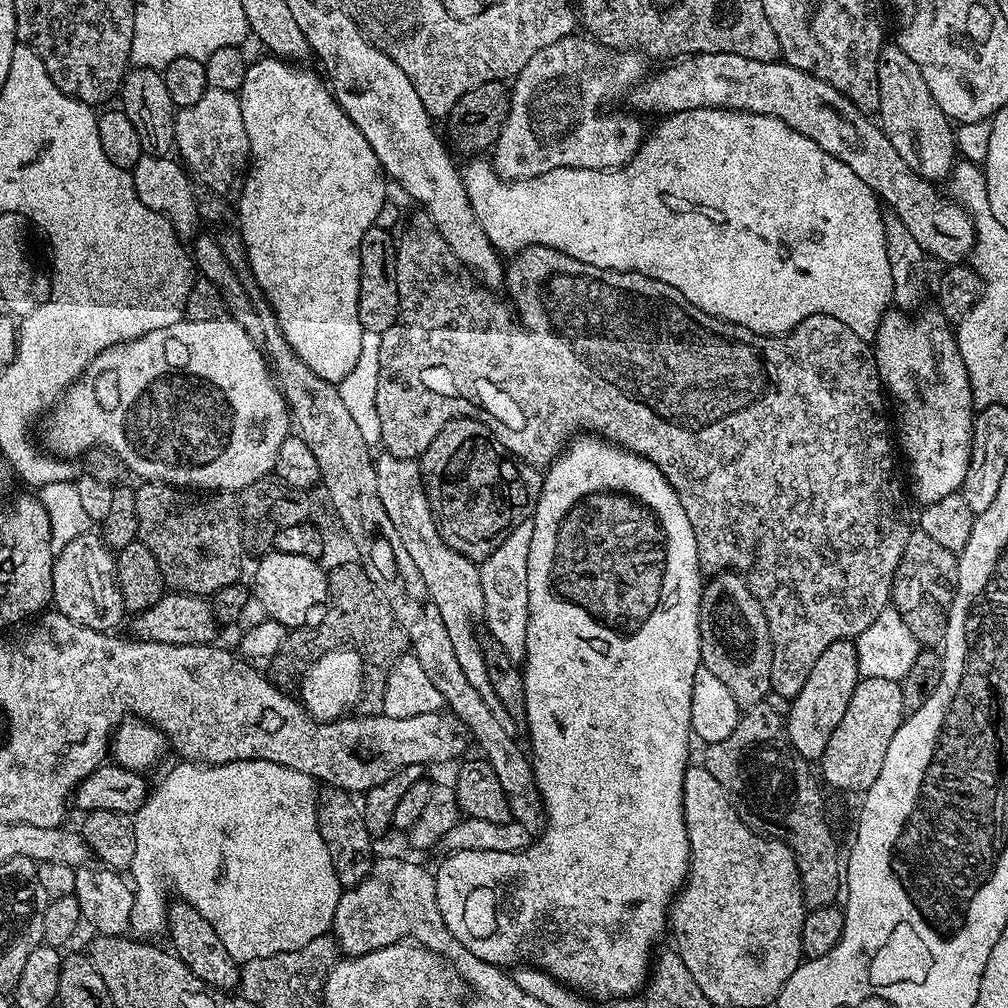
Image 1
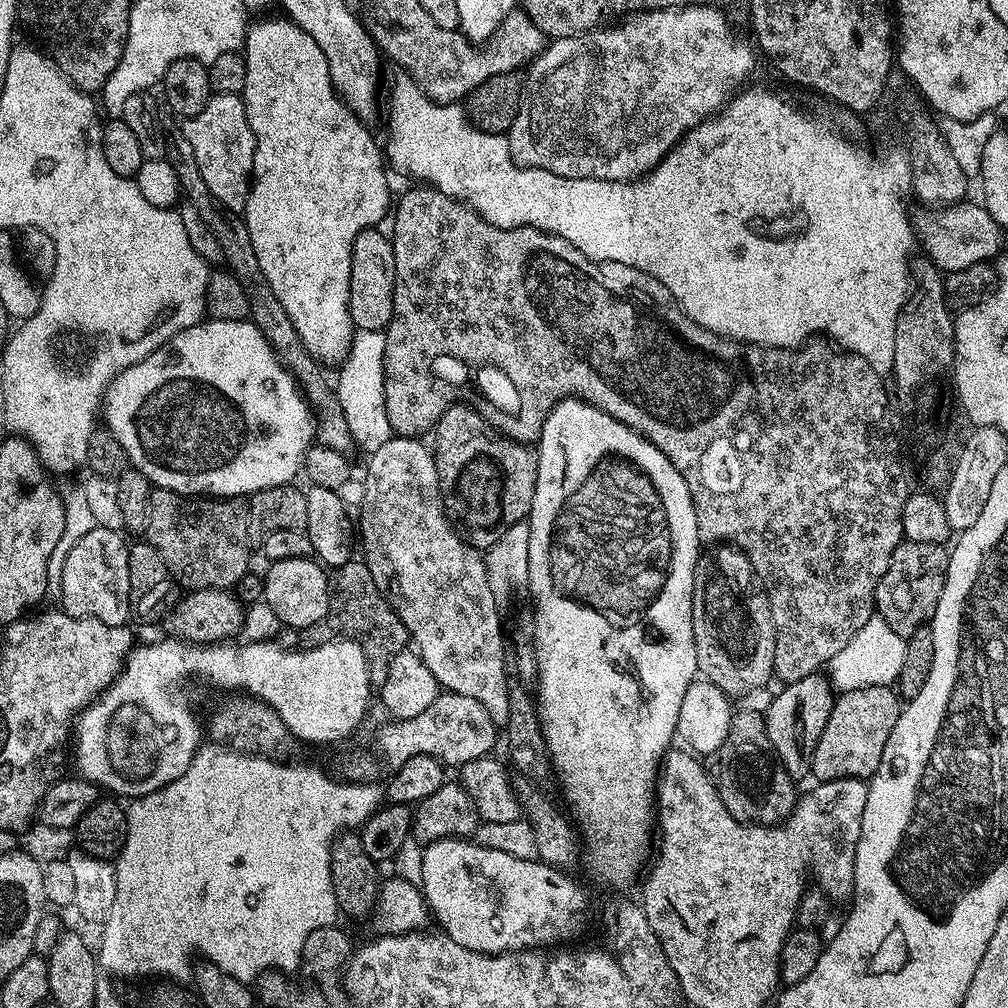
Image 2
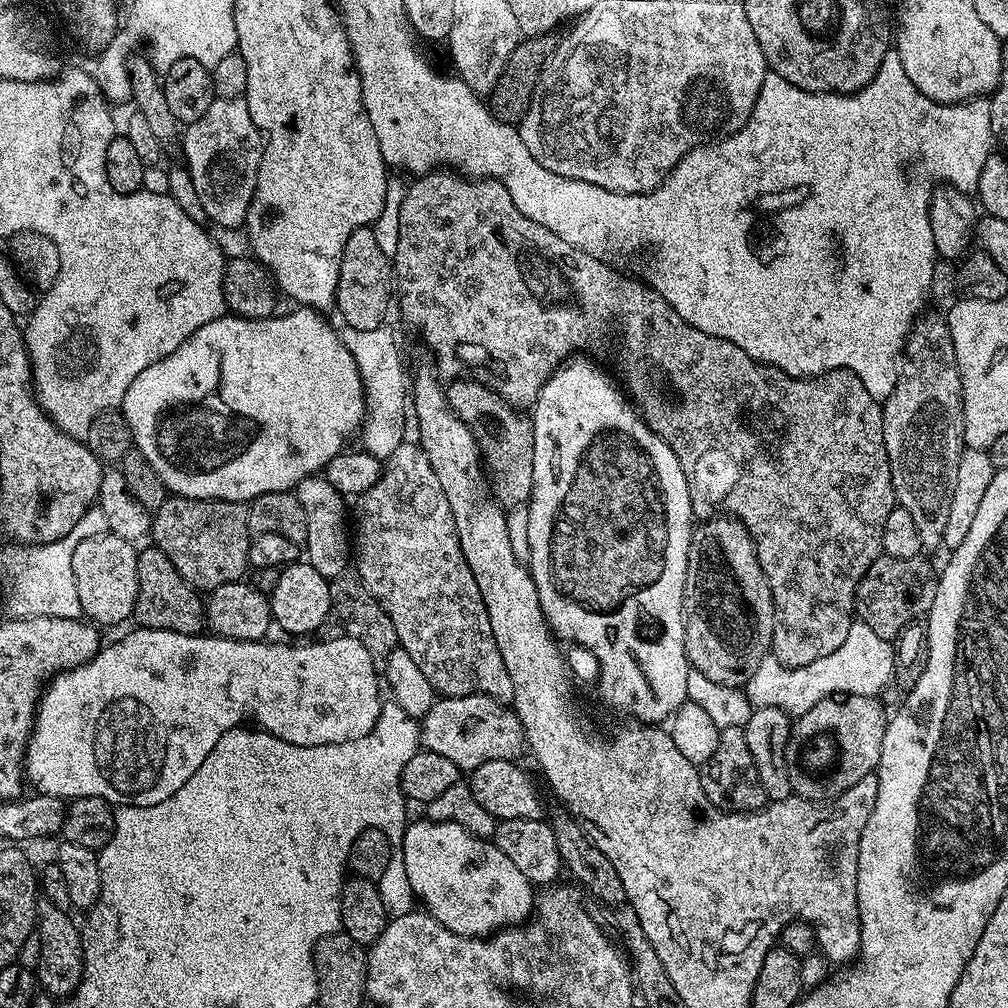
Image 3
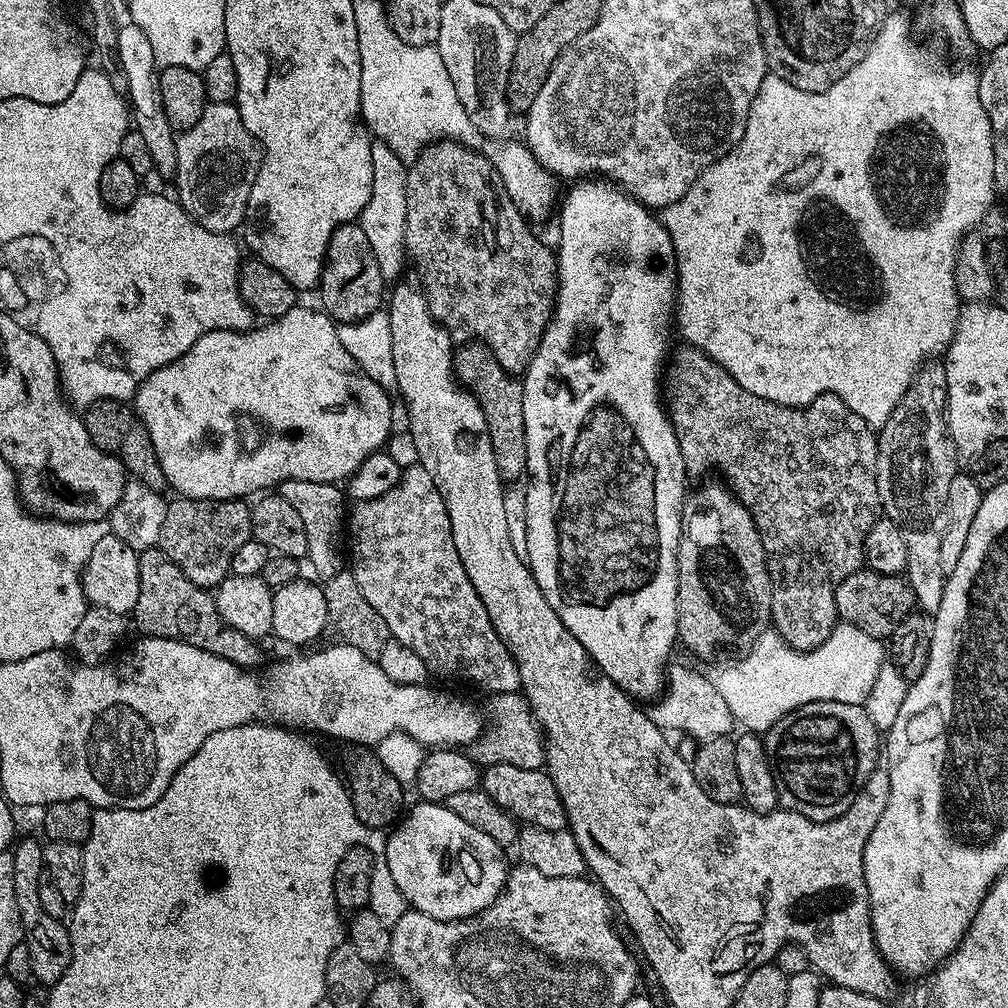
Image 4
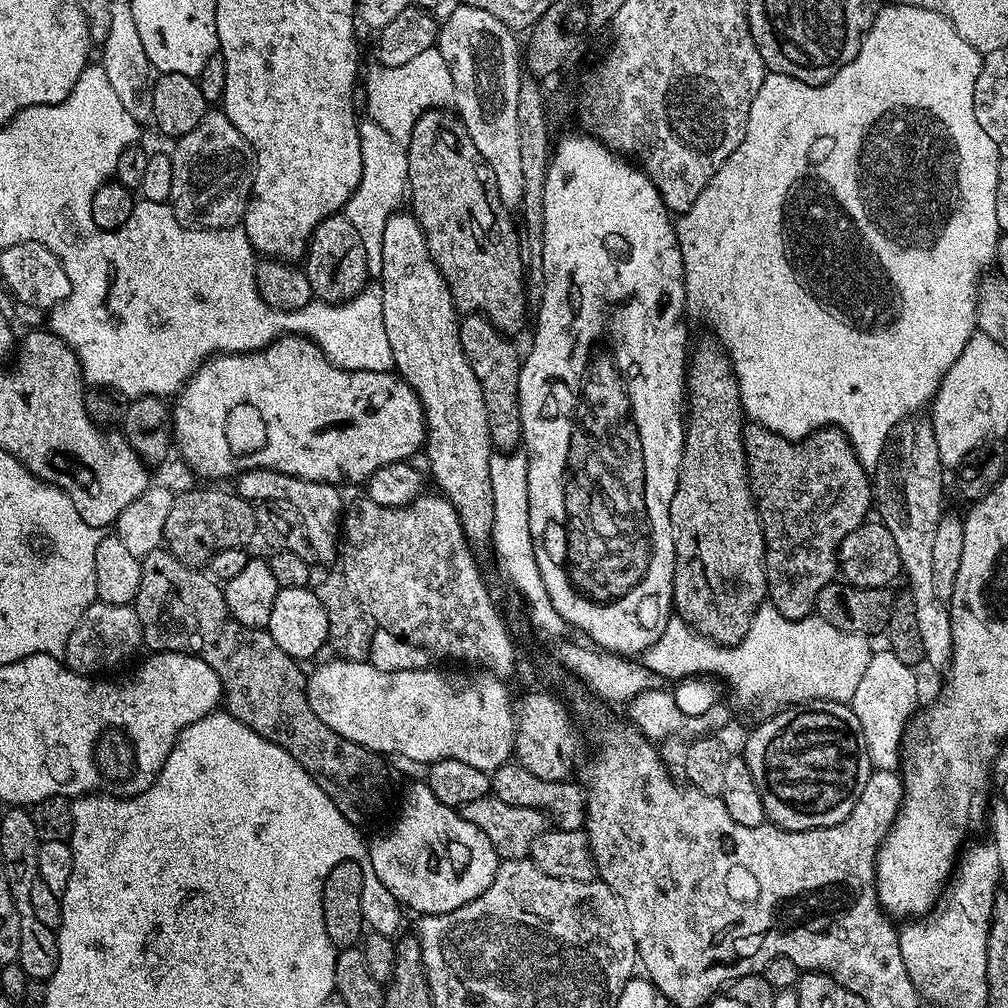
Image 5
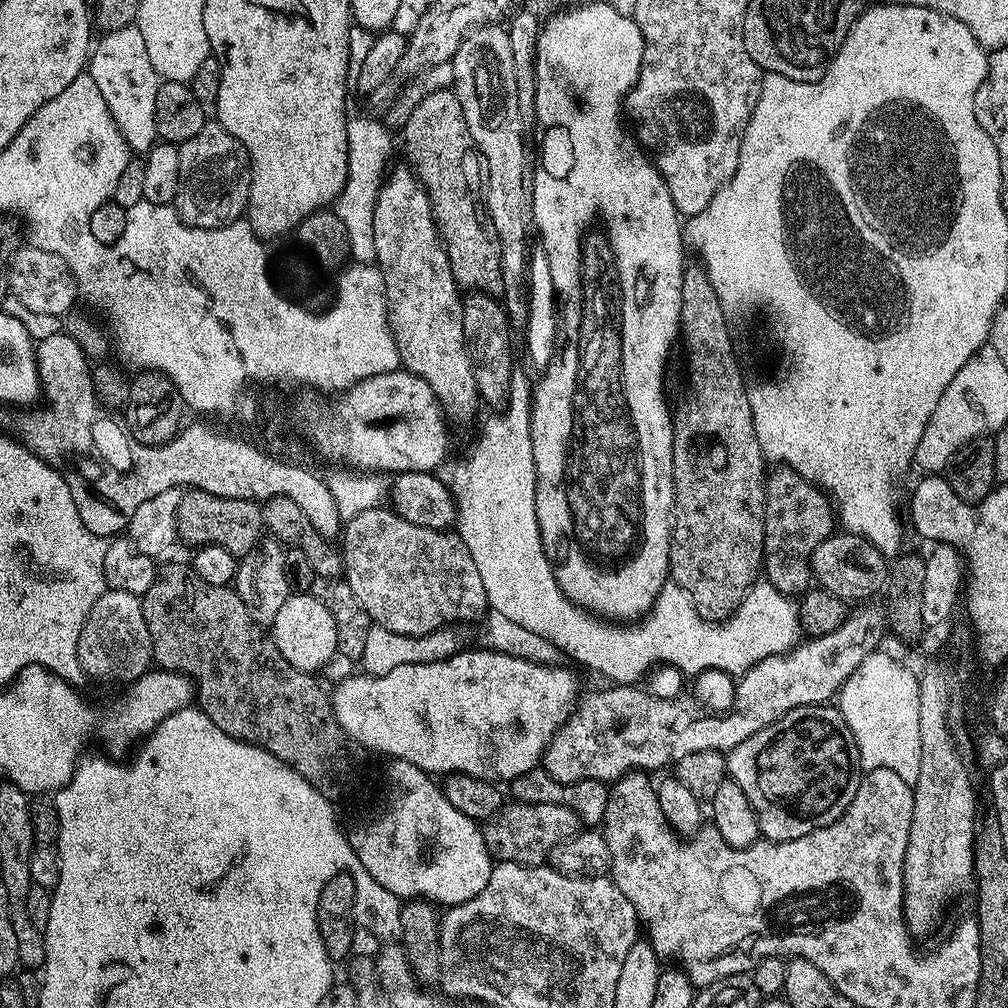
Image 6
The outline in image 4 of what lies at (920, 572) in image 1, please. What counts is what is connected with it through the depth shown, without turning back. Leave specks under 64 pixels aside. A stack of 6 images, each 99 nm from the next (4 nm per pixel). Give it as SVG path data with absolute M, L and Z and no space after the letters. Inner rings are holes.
M871 570L855 572L843 580L834 594L834 602L837 617L843 623L858 626L858 630L866 630L866 634L878 641L883 641L884 636L890 635L892 631L895 633L917 607L915 592L903 575L891 576Z

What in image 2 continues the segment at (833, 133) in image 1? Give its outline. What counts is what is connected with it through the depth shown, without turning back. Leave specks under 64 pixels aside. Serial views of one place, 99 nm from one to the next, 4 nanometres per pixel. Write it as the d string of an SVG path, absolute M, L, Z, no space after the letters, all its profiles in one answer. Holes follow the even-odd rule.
M968 203L949 204L925 211L928 213L920 221L915 221L919 247L920 244L924 247L923 255L931 260L941 273L966 270L966 266L995 261L1005 247L1005 233L1000 224L994 222L983 203Z

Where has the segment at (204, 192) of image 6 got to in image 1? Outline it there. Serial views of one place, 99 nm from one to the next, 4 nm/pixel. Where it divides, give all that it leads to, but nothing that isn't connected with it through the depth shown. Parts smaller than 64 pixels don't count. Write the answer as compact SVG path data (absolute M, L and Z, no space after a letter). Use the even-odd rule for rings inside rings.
M208 88L206 94L202 94L202 99L198 102L194 102L194 106L186 106L185 108L179 109L175 113L176 117L176 142L174 145L175 151L178 153L180 151L179 159L183 161L186 165L187 171L191 173L197 181L201 180L203 187L209 192L214 192L218 196L225 198L231 197L232 195L243 185L244 177L248 171L248 166L250 163L250 157L248 155L248 139L246 138L246 122L242 122L242 106L240 105L240 98L237 93L227 92L226 90L214 90L213 88Z

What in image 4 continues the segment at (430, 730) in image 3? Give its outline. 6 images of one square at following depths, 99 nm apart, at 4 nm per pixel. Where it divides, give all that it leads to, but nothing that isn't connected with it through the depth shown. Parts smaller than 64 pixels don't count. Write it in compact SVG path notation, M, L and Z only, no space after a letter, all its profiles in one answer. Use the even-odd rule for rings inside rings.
M519 691L514 693L498 693L491 697L488 708L492 711L492 725L485 727L470 748L473 760L481 765L509 764L522 766L522 770L543 769L545 738L540 731L540 723L532 715L532 707Z

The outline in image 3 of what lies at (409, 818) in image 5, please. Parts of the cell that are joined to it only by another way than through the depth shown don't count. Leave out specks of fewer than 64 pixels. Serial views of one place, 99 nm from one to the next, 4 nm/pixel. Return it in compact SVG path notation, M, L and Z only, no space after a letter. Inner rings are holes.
M421 818L417 824L409 823L405 827L402 837L404 843L404 876L412 887L413 897L421 896L424 899L423 907L429 916L433 916L438 922L446 926L459 936L474 936L477 934L495 934L501 928L519 926L529 919L534 912L534 886L498 850L495 844L479 840L477 836L471 836L466 830L454 826L450 822L438 822Z

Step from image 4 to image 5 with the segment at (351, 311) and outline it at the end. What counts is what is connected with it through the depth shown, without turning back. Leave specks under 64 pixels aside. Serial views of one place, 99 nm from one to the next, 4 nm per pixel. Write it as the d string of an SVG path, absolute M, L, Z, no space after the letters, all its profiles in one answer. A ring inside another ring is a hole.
M343 214L327 216L318 222L314 234L308 240L308 251L302 257L302 267L306 278L310 278L313 297L326 304L352 300L370 280L362 241Z

